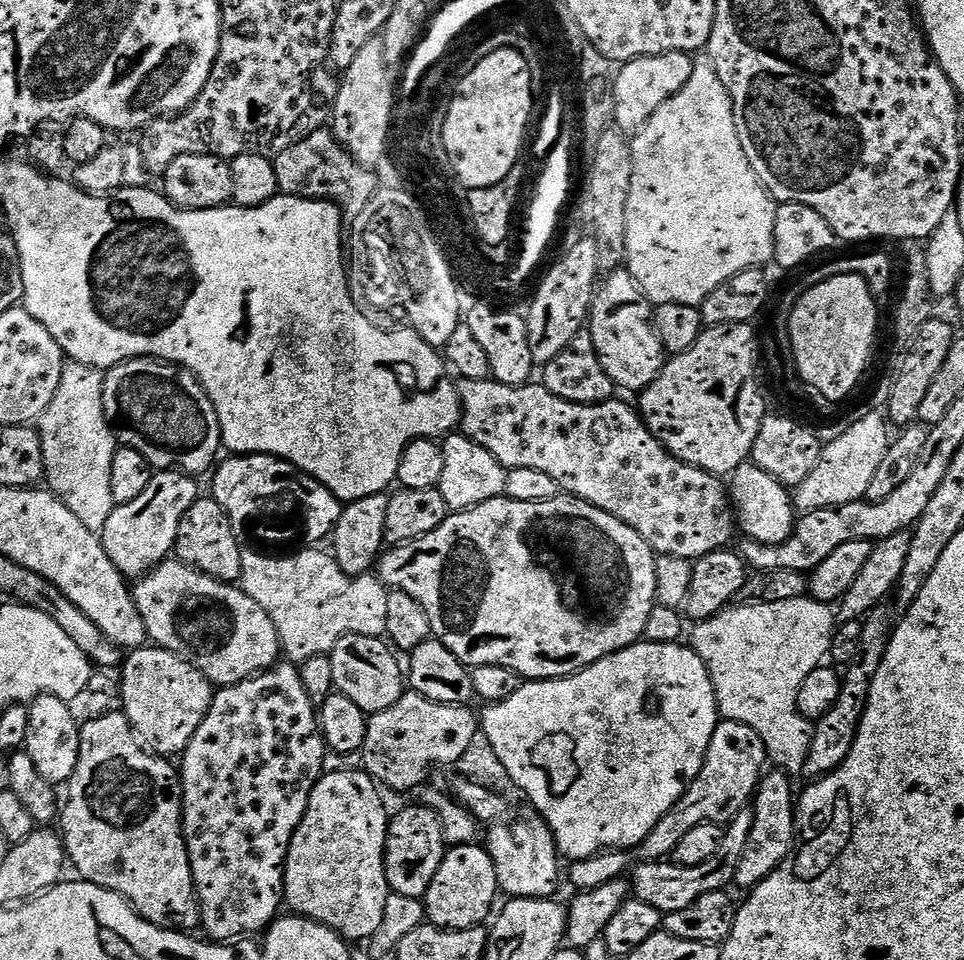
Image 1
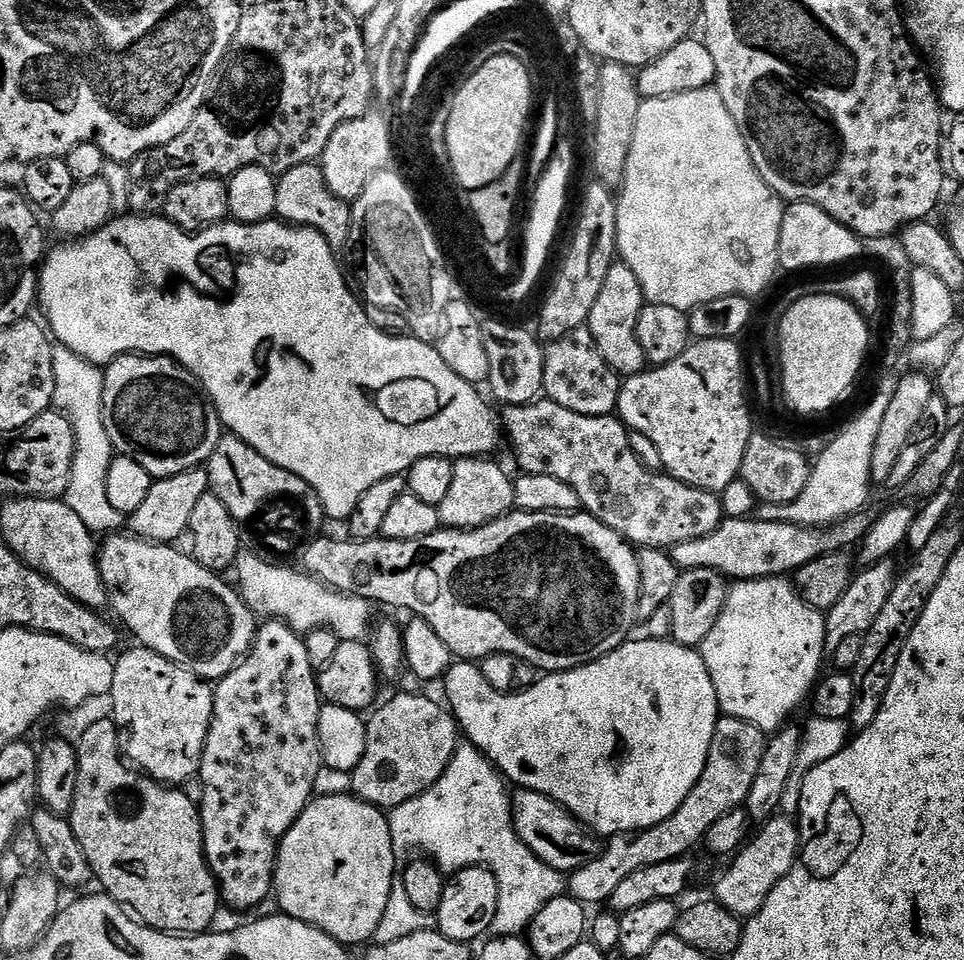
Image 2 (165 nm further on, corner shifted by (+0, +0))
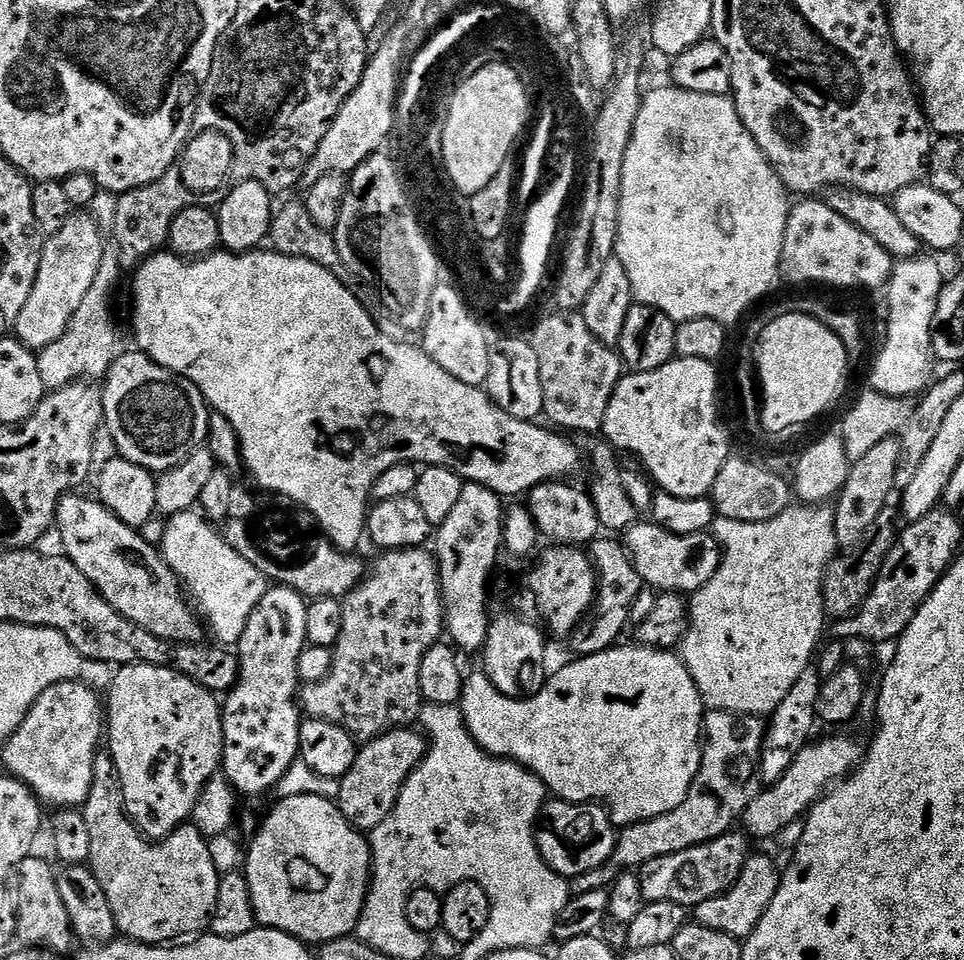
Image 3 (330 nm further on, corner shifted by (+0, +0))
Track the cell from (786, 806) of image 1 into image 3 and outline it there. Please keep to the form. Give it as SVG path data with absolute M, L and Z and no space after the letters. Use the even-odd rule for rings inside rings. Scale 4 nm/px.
M749 855L748 861L742 866L742 874L738 874L730 890L726 890L718 898L710 898L696 905L695 923L710 926L710 930L722 930L722 934L747 938L758 926L758 922L762 922L770 902L774 902L774 894L778 894L781 875L781 865L776 865L770 857Z

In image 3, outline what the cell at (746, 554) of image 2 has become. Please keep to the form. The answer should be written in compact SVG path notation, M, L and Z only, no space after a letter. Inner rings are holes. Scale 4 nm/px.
M637 522L627 529L626 547L628 557L634 562L641 581L657 593L697 592L714 574L720 565L722 549L719 541L712 537L711 531L692 534L672 533L653 522Z

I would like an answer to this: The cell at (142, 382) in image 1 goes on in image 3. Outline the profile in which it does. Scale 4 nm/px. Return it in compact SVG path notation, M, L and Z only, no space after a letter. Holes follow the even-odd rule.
M133 350L117 355L116 361L107 376L102 380L102 399L104 401L104 424L106 432L112 435L116 448L121 457L138 466L147 468L153 474L169 472L178 466L191 452L205 447L208 439L208 418L210 405L205 400L198 386L185 376L158 366L158 362L150 359L145 352Z

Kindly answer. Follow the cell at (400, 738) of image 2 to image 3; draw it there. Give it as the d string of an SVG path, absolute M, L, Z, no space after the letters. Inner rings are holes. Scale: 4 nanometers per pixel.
M412 726L393 728L391 732L383 732L381 736L367 741L357 751L352 769L340 781L338 803L342 815L354 828L361 830L371 830L386 822L390 810L394 810L398 802L402 786L415 768L423 762L427 751L428 740L425 733Z

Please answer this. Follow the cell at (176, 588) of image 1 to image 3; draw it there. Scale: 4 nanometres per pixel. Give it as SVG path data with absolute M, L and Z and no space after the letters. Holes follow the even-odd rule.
M80 495L62 497L56 511L55 527L58 532L60 528L63 555L72 560L74 566L90 578L104 600L132 624L177 644L203 641L205 625L194 611L174 570L165 562L159 547L153 541L151 544L143 540L137 529L122 523L99 499L87 500Z

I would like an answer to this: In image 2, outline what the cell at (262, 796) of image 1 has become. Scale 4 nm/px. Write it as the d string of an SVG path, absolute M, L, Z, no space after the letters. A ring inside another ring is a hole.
M265 619L256 629L256 637L247 656L230 669L215 685L212 693L214 710L208 737L202 750L200 759L200 771L198 779L202 786L202 794L198 801L200 809L200 821L202 822L202 838L204 839L204 856L208 860L208 869L212 871L213 878L220 888L220 898L225 905L232 908L250 908L256 910L264 899L273 891L272 873L276 867L276 852L280 848L282 838L294 826L296 819L302 814L302 810L313 799L316 788L318 770L322 767L320 747L318 746L318 714L322 697L318 683L318 672L310 666L310 656L306 654L306 642L304 636L293 630L286 622L281 620Z

